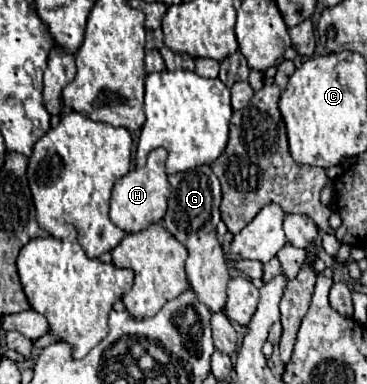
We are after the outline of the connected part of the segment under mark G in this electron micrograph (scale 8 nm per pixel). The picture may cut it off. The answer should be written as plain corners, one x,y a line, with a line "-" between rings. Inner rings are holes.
199,166
187,172
171,174
169,184
173,188
173,194
169,200
167,214
163,218
163,228
169,230
189,250
189,258
185,266
189,288
195,292
197,300
203,302
211,312
219,312
225,308
227,282
231,280
225,252
215,238
217,236
215,226
221,220
219,218
219,204
221,204
219,180
209,166

